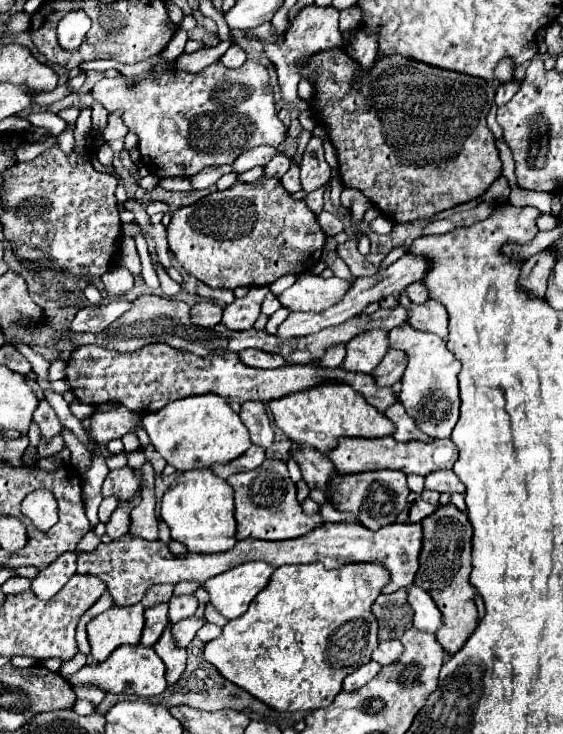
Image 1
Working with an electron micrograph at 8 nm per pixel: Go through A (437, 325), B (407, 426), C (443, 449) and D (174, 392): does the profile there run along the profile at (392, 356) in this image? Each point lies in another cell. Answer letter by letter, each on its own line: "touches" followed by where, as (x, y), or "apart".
A: apart
B: apart
C: apart
D: touches (377, 382)

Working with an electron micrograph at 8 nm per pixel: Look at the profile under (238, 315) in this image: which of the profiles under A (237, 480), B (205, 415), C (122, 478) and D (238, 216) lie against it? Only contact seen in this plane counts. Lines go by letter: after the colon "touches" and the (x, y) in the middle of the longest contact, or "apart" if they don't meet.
A: apart
B: apart
C: apart
D: touches (259, 285)

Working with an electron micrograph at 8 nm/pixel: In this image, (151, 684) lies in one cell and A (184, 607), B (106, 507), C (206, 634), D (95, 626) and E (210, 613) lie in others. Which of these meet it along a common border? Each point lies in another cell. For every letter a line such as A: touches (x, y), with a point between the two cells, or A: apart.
A: apart
B: apart
C: apart
D: touches (116, 649)
E: apart

